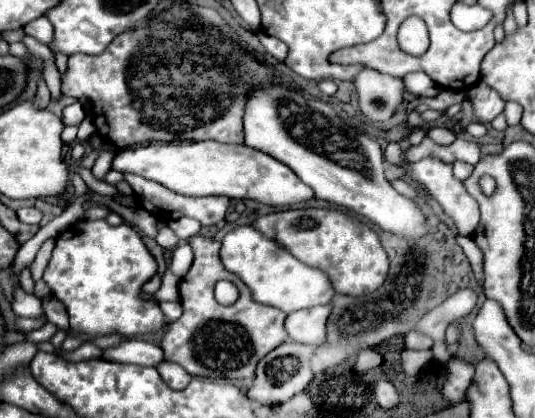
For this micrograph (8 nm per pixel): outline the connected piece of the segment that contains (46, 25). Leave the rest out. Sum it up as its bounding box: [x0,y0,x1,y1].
[23,16,53,44]

